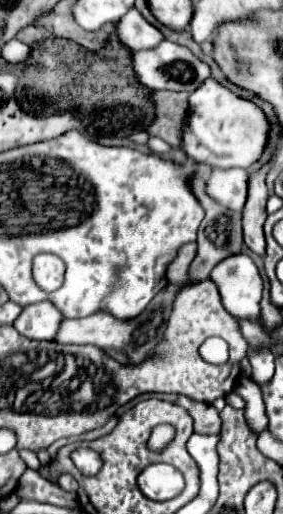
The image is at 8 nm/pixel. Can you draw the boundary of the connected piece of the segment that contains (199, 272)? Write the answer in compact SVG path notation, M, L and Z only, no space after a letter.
M199 167L197 171L195 171L195 177L189 181L189 187L191 187L191 193L197 197L197 201L201 203L201 207L205 209L205 217L203 217L203 221L201 221L201 225L199 225L199 237L197 237L197 241L199 241L199 253L197 253L197 257L195 257L195 261L191 263L191 279L197 283L197 281L203 281L203 279L207 279L209 277L209 273L211 273L211 269L221 261L221 259L225 259L225 257L229 257L229 255L233 255L233 253L239 253L241 251L241 245L243 245L243 229L241 229L241 217L237 215L237 213L233 213L231 209L225 209L225 207L221 207L219 203L215 203L213 199L209 199L207 197L207 193L205 193L205 179L203 179L203 175L207 175L209 173L209 167Z

